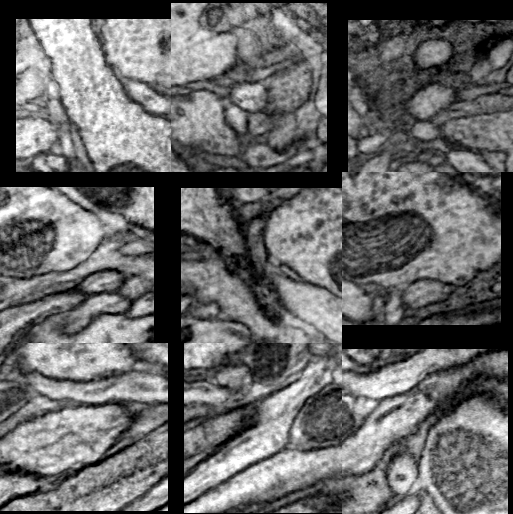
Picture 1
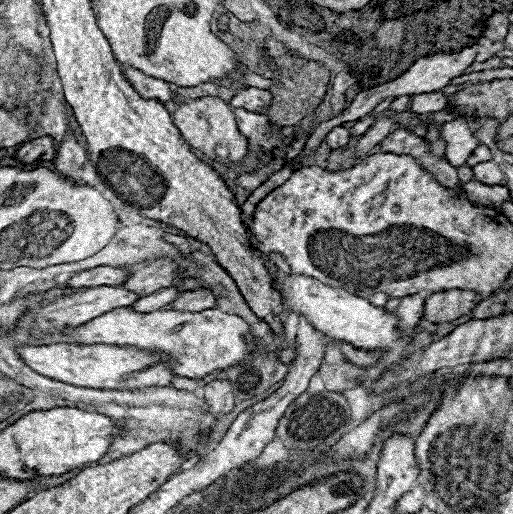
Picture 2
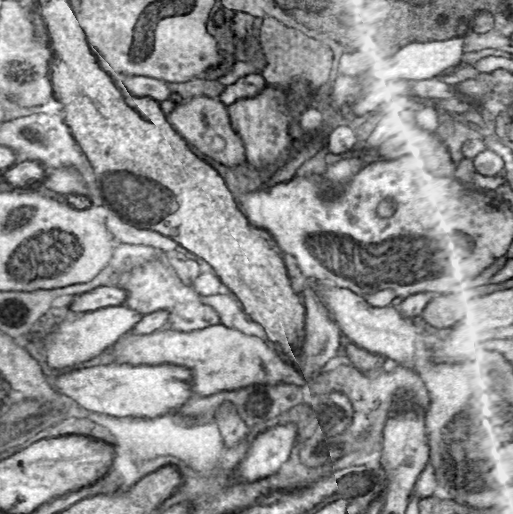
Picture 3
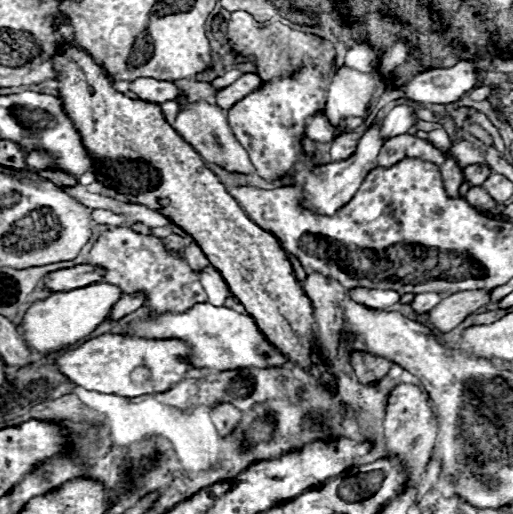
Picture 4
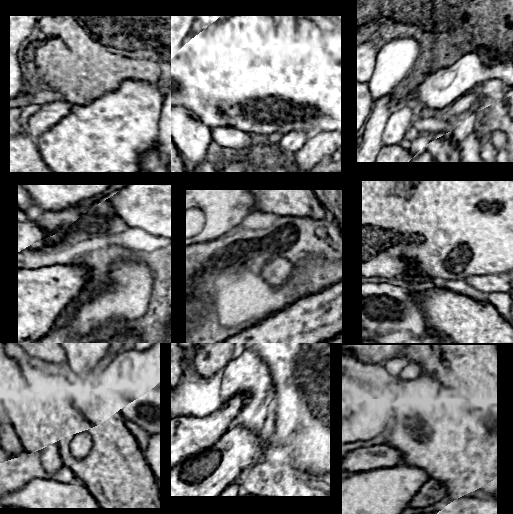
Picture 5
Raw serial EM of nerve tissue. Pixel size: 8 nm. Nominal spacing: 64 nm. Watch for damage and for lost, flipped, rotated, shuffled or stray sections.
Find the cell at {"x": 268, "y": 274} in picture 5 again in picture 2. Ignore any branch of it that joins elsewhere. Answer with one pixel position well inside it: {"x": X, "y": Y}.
{"x": 220, "y": 394}

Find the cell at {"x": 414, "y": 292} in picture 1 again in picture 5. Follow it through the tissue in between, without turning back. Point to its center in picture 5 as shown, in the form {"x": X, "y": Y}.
{"x": 323, "y": 145}

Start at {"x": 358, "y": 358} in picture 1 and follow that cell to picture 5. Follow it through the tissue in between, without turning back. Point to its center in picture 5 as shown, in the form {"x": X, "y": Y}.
{"x": 213, "y": 356}

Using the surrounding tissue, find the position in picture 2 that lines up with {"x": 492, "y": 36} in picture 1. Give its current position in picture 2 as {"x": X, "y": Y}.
{"x": 490, "y": 2}

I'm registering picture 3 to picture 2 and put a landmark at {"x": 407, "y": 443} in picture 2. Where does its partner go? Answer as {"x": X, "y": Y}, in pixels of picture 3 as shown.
{"x": 412, "y": 435}

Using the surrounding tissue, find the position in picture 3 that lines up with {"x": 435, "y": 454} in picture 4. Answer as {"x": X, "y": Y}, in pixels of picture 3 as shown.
{"x": 432, "y": 453}

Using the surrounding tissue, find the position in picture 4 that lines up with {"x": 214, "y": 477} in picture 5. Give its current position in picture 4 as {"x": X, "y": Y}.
{"x": 379, "y": 497}

